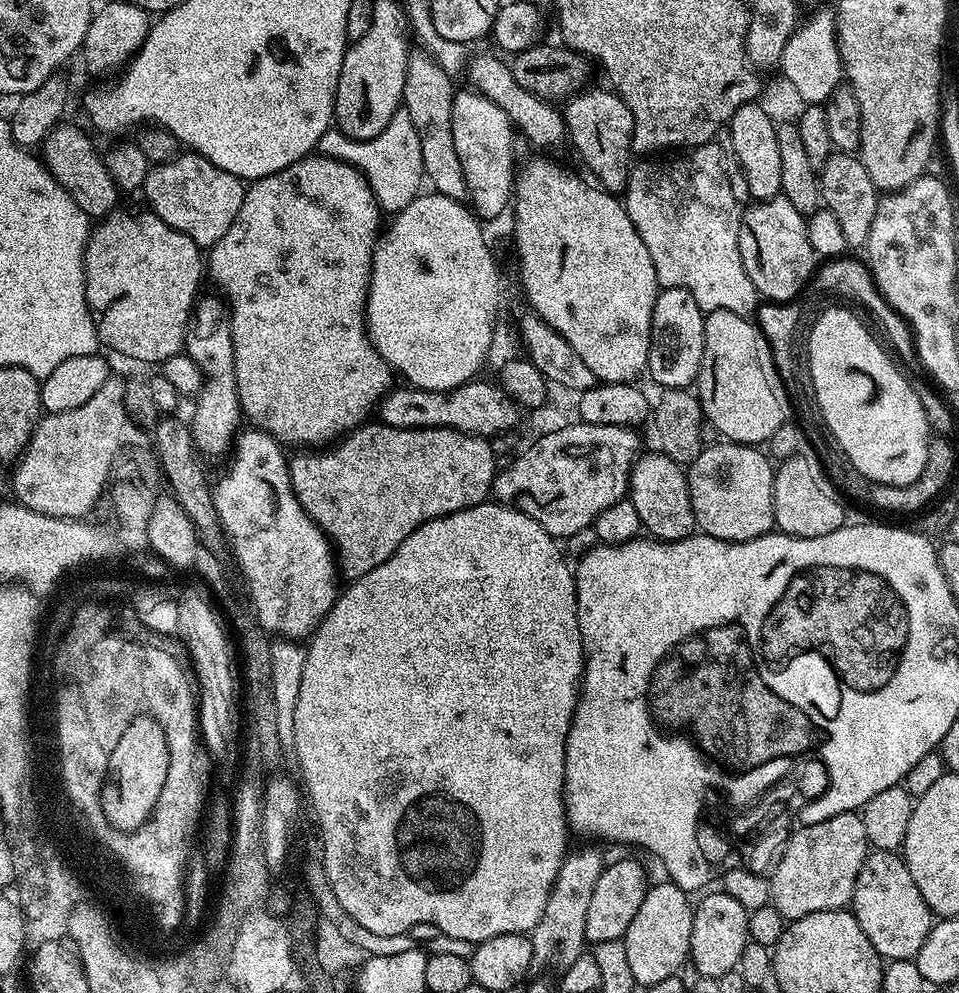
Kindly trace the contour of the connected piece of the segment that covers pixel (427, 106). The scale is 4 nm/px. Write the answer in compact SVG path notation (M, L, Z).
M413 51L406 66L406 86L402 107L408 111L414 121L414 130L418 130L418 142L422 142L422 166L429 185L433 184L439 195L459 200L468 199L466 174L462 174L462 162L458 162L458 153L454 151L454 130L452 129L452 98L454 87L448 72L428 52Z

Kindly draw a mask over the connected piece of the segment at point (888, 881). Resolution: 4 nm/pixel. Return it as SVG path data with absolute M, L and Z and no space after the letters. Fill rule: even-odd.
M869 851L862 870L858 870L850 911L866 938L870 938L870 946L885 961L915 960L934 923L922 890L918 890L903 855L896 852Z

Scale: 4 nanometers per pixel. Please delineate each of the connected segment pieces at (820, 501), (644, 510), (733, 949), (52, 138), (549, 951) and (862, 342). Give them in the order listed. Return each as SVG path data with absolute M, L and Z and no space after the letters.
M802 450L789 460L779 461L774 478L775 527L787 536L818 538L844 527L844 500L840 492L828 481L829 474L819 457L811 451Z
M660 450L637 455L628 479L627 499L638 510L641 529L658 540L681 540L697 531L685 469Z
M723 890L709 891L709 896L701 895L692 910L692 933L690 934L689 957L702 976L722 977L727 972L735 972L742 950L746 950L748 939L748 911L742 902L730 898Z
M68 123L57 124L54 131L44 140L44 167L68 191L70 198L74 198L74 202L82 206L82 210L89 218L103 218L117 207L118 187L102 152L100 156L99 150L92 145L91 138L78 125Z
M580 848L577 852L572 850L565 855L550 890L546 910L542 910L542 918L538 918L530 933L532 962L537 969L547 964L560 964L561 969L566 969L579 956L585 955L586 913L594 894L594 886L598 886L598 878L604 873L605 867L606 856L604 860L603 854L596 848Z
M828 306L817 315L812 322L812 333L808 336L808 365L810 374L814 378L814 390L817 392L817 404L821 408L822 418L826 426L837 439L837 445L844 452L847 463L852 463L862 475L872 484L909 484L922 474L922 466L926 466L926 454L930 443L930 425L926 418L926 410L922 410L922 402L918 398L913 381L908 381L902 373L896 369L897 361L885 352L884 347L877 342L866 330L866 326L852 312L845 308Z

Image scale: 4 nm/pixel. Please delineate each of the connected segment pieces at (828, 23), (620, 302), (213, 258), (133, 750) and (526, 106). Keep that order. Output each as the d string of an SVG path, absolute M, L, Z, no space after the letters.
M820 10L801 23L783 50L780 70L806 104L822 104L843 81L843 60L837 49L835 11Z
M532 160L528 165L521 167L516 173L514 181L514 212L516 208L516 256L520 259L520 284L524 287L524 296L528 299L527 307L536 312L544 321L562 334L566 342L594 370L597 381L605 384L631 384L637 378L644 376L648 367L650 354L650 334L652 333L652 315L658 285L654 274L654 262L650 262L650 250L646 250L646 242L638 234L634 222L630 222L630 214L624 209L623 203L613 193L604 191L599 186L587 184L579 180L574 173L562 168L556 160Z
M309 154L266 178L251 181L238 218L207 253L207 275L212 275L230 305L241 413L281 445L300 444L296 446L316 450L339 441L365 423L393 387L392 367L373 346L364 314L372 252L382 232L380 219L380 206L353 164Z
M150 715L138 716L124 728L122 738L108 752L112 780L108 780L108 792L104 792L104 808L108 808L108 816L112 816L116 824L132 828L132 824L140 824L144 812L152 808L152 800L156 800L156 792L160 792L169 765L166 742L166 734L157 719Z
M476 56L468 64L468 80L473 89L481 92L486 98L490 98L490 102L494 102L498 106L502 106L502 110L506 110L506 114L512 119L513 125L517 129L520 128L528 135L528 140L536 148L552 148L555 144L560 144L566 140L566 129L561 109L555 103L538 98L534 94L530 94L526 90L522 90L522 86L518 86L518 82L514 82L514 74L511 67L507 63L504 64L499 60L501 57L496 56Z

